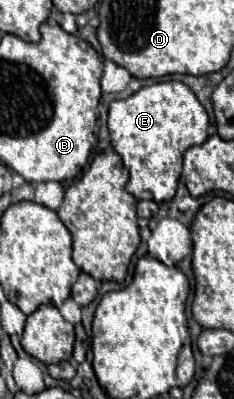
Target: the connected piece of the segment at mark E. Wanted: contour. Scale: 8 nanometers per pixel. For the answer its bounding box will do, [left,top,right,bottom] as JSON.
[108,80,210,200]

